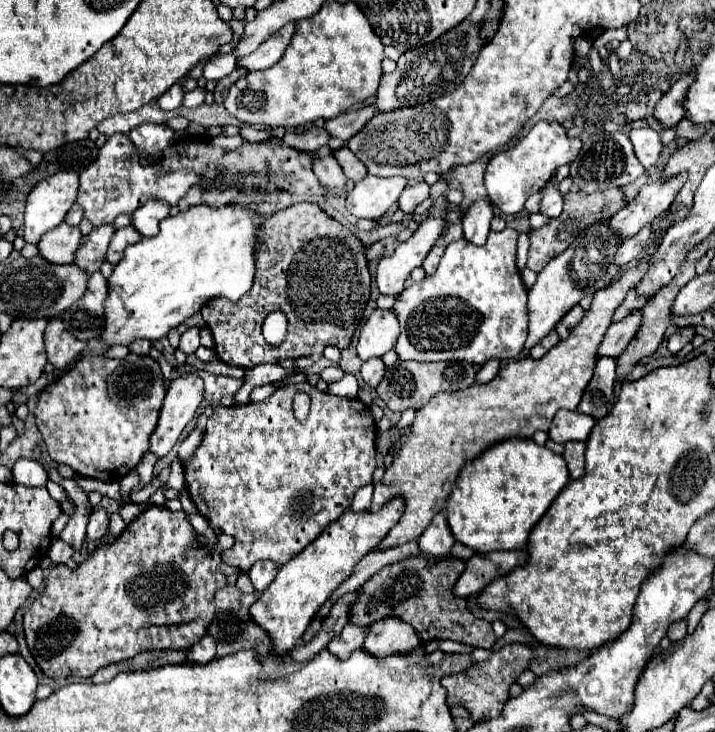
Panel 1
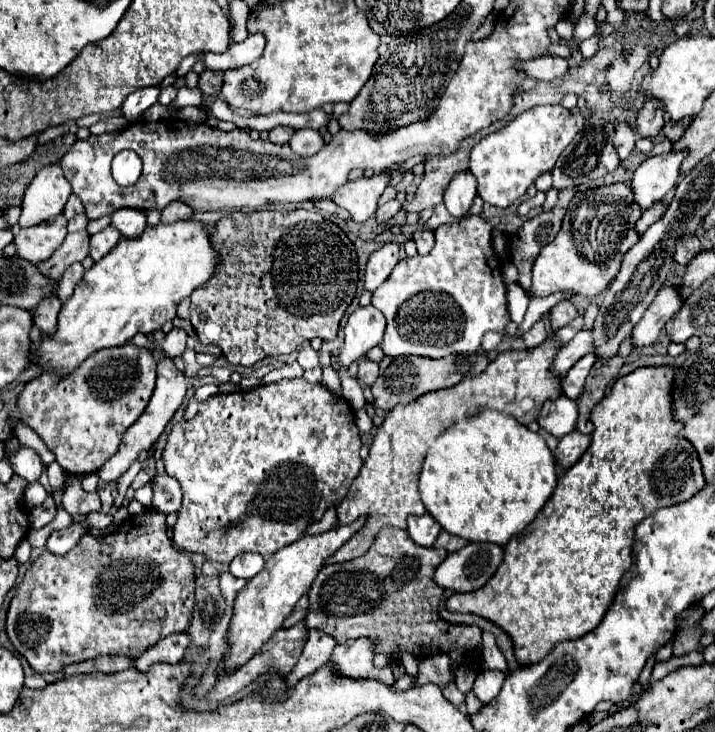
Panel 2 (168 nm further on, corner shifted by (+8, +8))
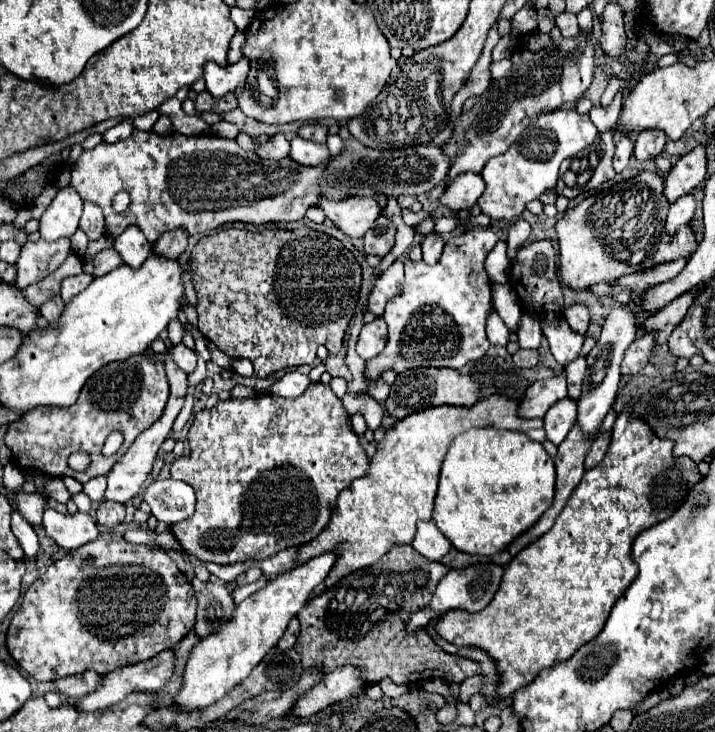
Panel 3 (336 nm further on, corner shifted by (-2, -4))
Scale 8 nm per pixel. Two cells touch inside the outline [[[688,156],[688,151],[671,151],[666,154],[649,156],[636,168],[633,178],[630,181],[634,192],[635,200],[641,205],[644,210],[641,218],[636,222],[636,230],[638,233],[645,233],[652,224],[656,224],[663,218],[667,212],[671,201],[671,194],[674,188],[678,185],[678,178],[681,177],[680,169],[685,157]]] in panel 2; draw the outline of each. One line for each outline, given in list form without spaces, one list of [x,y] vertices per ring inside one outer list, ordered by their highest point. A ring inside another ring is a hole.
[[[671,151],[666,154],[649,156],[636,168],[630,181],[635,200],[642,210],[671,196],[681,177],[680,169],[688,151]]]
[[[671,196],[661,199],[661,201],[652,204],[650,208],[644,210],[641,218],[636,222],[636,230],[638,233],[645,233],[652,224],[656,224],[661,218],[663,218],[665,212],[667,212]]]

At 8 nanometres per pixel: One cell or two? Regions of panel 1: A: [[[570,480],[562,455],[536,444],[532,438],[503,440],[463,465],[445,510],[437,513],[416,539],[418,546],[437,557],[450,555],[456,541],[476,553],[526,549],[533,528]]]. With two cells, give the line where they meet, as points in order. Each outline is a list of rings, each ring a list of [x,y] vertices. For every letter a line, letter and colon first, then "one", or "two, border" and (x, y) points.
A: two, border (445, 510), (446, 522), (452, 536), (456, 540)

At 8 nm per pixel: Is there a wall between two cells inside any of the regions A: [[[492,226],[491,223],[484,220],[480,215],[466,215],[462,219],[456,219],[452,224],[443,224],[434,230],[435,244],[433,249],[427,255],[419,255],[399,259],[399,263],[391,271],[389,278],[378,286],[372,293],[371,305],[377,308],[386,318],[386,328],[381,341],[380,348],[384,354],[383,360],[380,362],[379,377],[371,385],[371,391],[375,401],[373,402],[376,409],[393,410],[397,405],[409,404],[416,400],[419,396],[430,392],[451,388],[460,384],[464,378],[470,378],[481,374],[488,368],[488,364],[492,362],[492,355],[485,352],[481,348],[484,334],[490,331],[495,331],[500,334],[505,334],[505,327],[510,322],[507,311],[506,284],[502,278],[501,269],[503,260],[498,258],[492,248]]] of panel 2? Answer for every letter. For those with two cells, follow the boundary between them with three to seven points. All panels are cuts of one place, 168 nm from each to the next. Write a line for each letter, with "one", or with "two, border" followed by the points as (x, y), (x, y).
A: two, border (480, 348), (472, 353), (452, 353), (440, 358), (411, 354), (384, 356)

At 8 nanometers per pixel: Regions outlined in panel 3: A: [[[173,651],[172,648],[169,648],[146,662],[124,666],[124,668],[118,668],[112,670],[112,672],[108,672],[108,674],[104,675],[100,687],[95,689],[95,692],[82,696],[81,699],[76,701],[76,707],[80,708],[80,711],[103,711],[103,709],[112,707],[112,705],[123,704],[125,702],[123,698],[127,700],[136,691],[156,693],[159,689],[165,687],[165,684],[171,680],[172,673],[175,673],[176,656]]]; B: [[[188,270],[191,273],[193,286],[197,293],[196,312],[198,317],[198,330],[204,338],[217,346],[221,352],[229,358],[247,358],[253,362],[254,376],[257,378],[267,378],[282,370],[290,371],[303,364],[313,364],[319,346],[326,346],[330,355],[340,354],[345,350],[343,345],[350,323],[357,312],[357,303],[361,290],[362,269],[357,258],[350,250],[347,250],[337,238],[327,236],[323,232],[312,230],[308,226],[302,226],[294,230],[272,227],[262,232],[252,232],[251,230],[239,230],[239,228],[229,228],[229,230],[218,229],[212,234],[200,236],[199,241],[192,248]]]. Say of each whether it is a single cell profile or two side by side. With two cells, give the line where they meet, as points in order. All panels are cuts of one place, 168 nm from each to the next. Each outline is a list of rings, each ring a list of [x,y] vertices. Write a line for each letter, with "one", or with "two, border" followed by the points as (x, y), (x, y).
A: one
B: one

